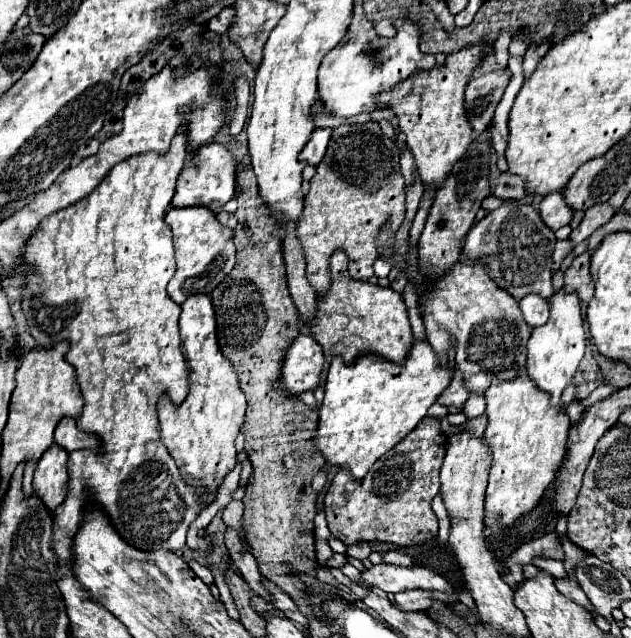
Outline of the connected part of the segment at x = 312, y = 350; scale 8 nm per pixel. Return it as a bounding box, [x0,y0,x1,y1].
[280,333,324,393]

